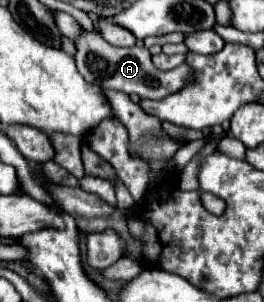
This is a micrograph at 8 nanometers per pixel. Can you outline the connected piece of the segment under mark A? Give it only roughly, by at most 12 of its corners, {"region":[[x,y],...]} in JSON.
{"region":[[101,33],[77,39],[85,81],[163,99],[193,81],[183,63],[159,71],[145,47],[119,49]]}

